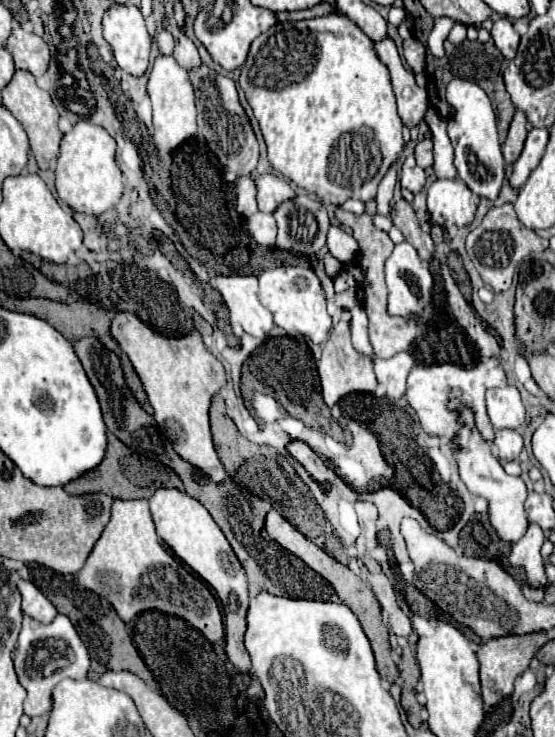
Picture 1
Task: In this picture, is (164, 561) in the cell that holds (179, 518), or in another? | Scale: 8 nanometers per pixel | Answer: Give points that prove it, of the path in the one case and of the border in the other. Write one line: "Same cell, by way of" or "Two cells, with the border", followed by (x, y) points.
Two cells, with the border (149, 499), (150, 512), (159, 539), (163, 541), (168, 550), (171, 550), (181, 563), (185, 563), (193, 573), (199, 575), (217, 597)

